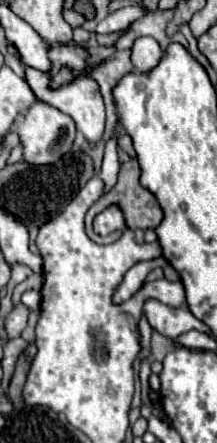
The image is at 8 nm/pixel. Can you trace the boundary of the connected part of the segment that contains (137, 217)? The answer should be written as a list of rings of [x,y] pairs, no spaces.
[[[131,158],[131,160],[127,160],[127,162],[123,162],[121,164],[121,172],[119,172],[119,182],[109,190],[109,192],[105,192],[99,200],[97,200],[97,204],[93,204],[93,208],[89,208],[89,212],[87,212],[87,216],[85,216],[85,230],[87,230],[87,236],[91,238],[91,240],[95,240],[97,244],[109,244],[111,242],[111,238],[109,236],[97,236],[95,232],[93,232],[93,228],[91,228],[91,222],[93,222],[93,218],[95,218],[95,214],[99,214],[103,208],[107,208],[109,204],[119,204],[121,208],[123,208],[123,212],[125,212],[125,222],[127,222],[127,226],[131,228],[131,230],[135,230],[135,228],[143,228],[143,230],[147,230],[147,228],[157,228],[159,226],[159,222],[163,220],[163,212],[161,212],[161,208],[159,208],[159,202],[157,202],[157,198],[147,190],[147,188],[143,188],[141,184],[139,184],[139,164],[137,164],[137,160],[135,158]]]

